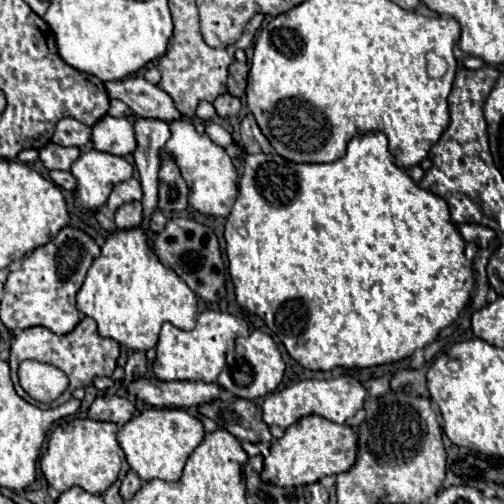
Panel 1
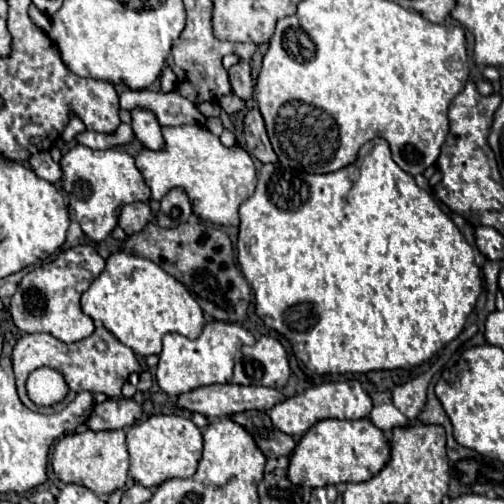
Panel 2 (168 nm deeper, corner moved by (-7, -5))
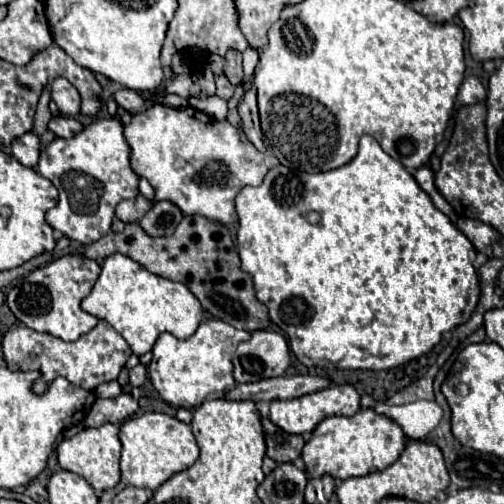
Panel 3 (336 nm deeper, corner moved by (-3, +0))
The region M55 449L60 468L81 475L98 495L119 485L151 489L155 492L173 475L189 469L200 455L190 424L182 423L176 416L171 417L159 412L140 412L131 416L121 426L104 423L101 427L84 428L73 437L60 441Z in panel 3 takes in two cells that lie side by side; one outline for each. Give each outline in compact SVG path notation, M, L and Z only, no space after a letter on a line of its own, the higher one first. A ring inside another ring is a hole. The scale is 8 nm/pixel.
M140 412L131 416L120 426L119 441L122 447L121 485L151 489L154 492L176 473L189 469L200 455L190 424L182 423L176 416L171 417L166 413Z
M104 423L101 427L84 428L69 439L63 439L55 447L58 465L66 471L81 475L96 494L112 490L121 485L120 482L120 458L121 441L119 441L120 426L113 423Z

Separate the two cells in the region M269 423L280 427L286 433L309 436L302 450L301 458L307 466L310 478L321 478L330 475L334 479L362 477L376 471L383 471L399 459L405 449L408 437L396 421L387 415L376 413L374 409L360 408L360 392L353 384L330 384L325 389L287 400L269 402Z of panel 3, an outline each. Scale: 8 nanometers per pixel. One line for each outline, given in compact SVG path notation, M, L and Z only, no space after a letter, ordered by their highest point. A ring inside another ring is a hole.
M330 384L325 389L287 400L273 400L269 402L269 423L280 427L286 433L309 436L315 427L326 417L352 417L360 409L360 392L353 384Z
M359 409L352 417L326 417L307 437L301 458L310 478L330 475L334 479L362 477L383 471L399 459L408 437L396 421L374 409Z

